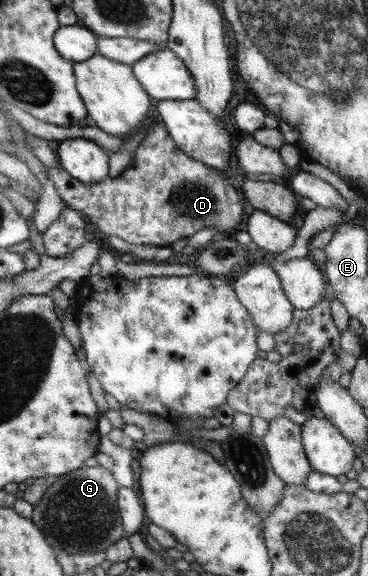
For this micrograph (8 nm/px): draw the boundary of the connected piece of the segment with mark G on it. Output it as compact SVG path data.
M83 465L56 478L34 505L31 520L56 551L62 549L71 555L106 551L110 545L127 536L118 510L119 488L120 485L107 468Z

